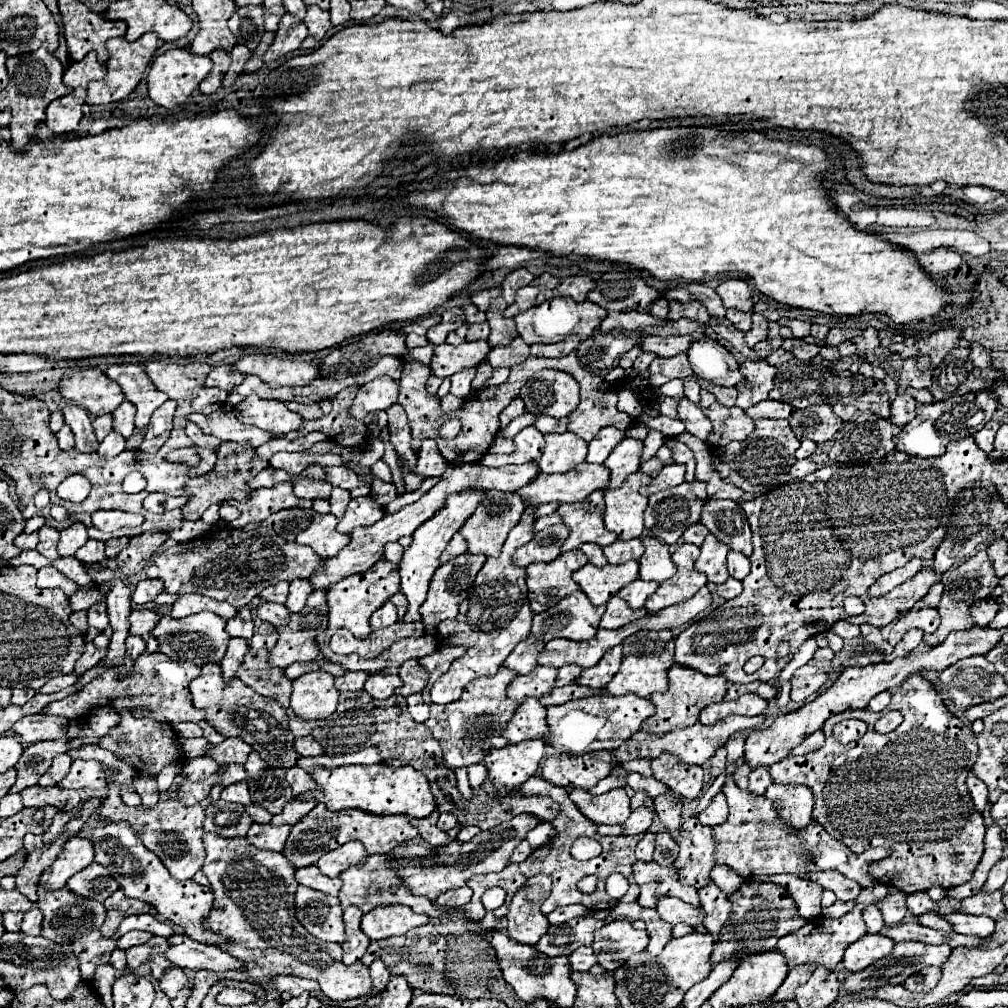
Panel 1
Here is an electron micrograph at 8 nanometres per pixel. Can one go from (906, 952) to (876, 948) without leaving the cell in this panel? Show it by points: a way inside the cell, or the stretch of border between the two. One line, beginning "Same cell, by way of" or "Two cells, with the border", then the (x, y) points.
Two cells, with the border (849, 972), (861, 971), (861, 969), (866, 969), (869, 965), (876, 963), (879, 959), (887, 957), (887, 955), (891, 954), (895, 942)

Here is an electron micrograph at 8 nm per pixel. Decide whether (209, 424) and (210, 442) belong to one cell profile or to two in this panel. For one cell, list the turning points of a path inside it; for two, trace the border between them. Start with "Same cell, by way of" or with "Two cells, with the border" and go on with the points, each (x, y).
Two cells, with the border (186, 422), (195, 423), (205, 435), (214, 435), (222, 439), (222, 441)

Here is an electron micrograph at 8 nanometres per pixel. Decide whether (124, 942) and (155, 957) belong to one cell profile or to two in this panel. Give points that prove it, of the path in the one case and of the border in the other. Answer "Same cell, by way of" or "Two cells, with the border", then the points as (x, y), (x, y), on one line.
Two cells, with the border (126, 950), (129, 947), (134, 947), (135, 945), (140, 945), (149, 942), (152, 939), (152, 936)

